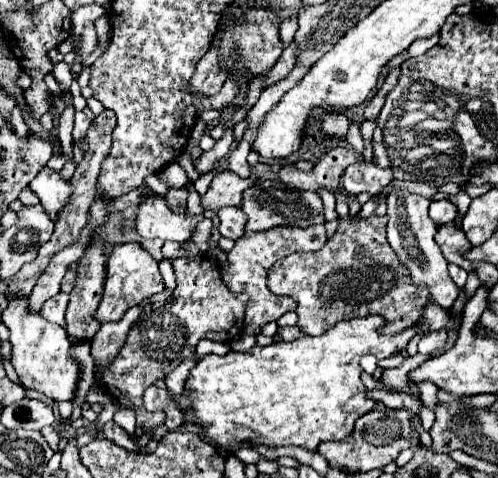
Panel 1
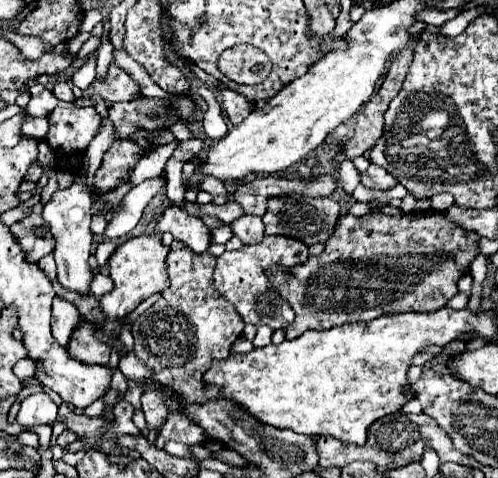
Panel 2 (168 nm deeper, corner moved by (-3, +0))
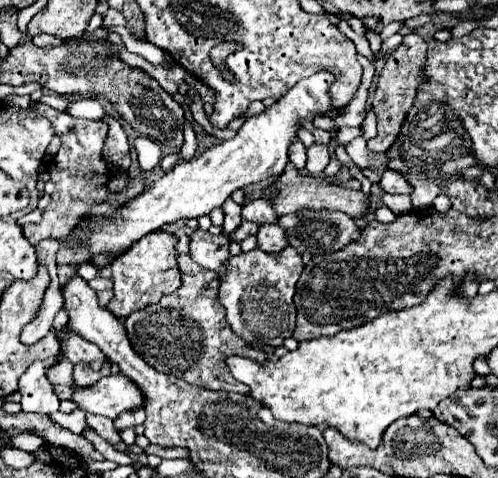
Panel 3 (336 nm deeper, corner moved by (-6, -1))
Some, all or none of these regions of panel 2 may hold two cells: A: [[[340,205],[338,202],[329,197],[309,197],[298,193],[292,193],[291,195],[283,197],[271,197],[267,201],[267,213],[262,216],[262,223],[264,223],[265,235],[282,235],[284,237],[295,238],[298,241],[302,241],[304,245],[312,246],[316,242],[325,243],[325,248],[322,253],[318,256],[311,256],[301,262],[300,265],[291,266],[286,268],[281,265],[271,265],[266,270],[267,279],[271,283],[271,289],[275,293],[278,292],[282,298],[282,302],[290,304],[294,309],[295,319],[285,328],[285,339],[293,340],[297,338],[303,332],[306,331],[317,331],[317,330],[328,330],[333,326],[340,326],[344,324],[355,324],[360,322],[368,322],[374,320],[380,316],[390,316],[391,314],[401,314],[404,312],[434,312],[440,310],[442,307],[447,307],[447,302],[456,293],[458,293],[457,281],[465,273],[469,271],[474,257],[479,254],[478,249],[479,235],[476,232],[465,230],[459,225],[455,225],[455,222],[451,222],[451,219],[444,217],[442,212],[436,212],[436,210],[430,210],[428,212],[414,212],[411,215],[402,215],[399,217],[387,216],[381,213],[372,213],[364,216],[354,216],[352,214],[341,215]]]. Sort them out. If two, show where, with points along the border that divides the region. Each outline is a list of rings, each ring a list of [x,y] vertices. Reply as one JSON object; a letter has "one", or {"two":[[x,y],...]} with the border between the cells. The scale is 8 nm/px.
{"A":{"two":[[340,214],[334,224],[333,232],[326,242]]}}

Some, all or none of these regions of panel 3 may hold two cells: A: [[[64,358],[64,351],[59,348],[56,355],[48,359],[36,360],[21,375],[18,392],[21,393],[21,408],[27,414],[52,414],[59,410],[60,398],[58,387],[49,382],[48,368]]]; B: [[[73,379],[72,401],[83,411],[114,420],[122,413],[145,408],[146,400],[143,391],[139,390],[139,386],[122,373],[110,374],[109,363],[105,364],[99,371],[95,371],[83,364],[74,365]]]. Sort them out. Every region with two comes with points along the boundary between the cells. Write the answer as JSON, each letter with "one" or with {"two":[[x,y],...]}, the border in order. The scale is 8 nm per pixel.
{"A":"one","B":{"two":[[109,375],[99,378],[89,386],[74,386]]}}

